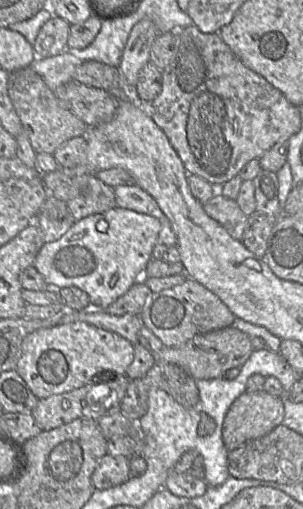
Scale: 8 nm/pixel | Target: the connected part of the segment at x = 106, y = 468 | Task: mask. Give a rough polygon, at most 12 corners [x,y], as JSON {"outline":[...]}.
{"outline":[[104,455],[92,475],[95,490],[130,478],[129,458]]}

